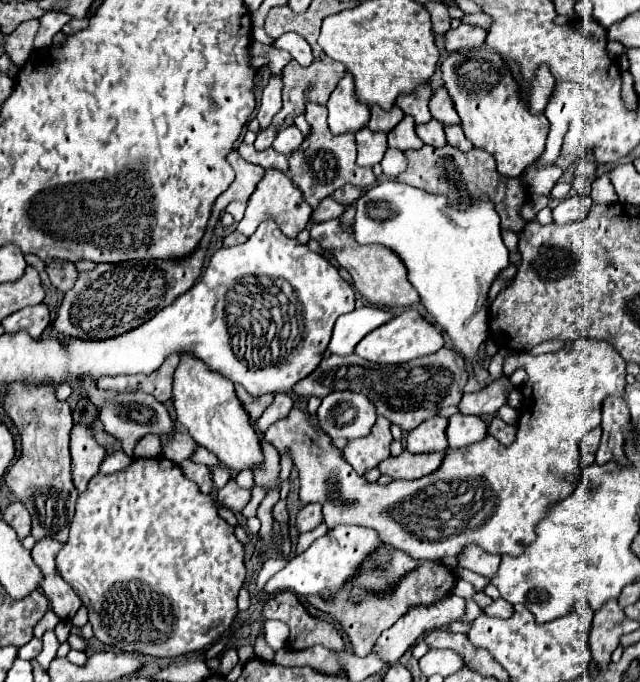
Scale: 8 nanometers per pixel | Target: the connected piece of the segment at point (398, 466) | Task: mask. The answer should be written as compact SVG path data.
M403 451L399 457L389 457L383 459L377 469L383 475L389 475L391 479L419 479L429 473L433 473L445 453L423 453L423 455L413 455L409 451Z

